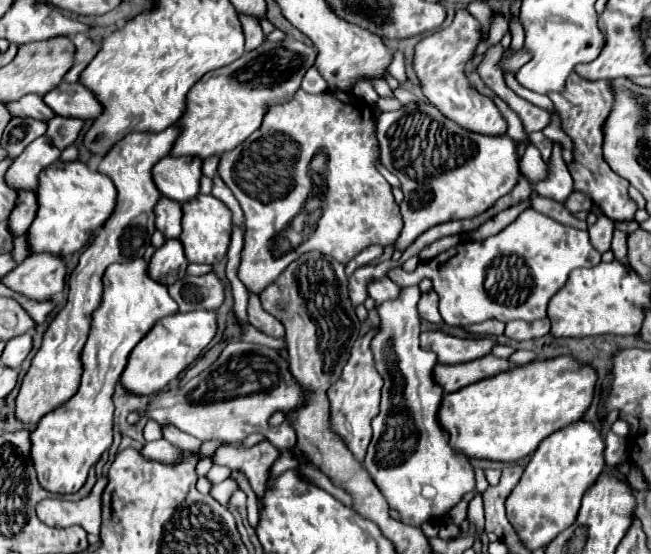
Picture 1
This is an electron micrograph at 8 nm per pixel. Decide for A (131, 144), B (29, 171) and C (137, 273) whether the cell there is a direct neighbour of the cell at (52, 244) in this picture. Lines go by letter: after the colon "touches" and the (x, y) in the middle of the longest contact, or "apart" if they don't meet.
A: touches (115, 200)
B: touches (40, 172)
C: apart

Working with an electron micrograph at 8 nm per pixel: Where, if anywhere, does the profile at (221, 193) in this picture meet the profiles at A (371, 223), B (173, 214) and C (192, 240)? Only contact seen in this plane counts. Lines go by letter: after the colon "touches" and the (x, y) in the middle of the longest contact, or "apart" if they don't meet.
A: touches (234, 197)
B: apart
C: touches (225, 204)

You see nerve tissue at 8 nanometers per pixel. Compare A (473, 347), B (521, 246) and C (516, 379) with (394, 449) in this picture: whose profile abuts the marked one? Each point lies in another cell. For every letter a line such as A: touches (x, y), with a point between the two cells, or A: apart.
A: touches (426, 349)
B: touches (409, 285)
C: touches (446, 432)

